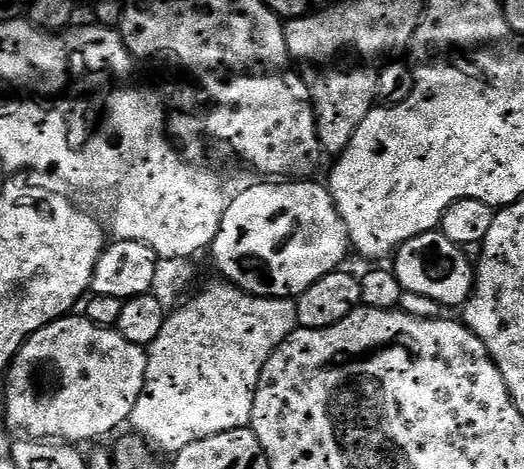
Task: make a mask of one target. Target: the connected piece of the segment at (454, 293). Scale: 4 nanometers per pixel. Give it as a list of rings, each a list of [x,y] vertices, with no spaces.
[[[440,229],[412,237],[403,247],[398,248],[393,256],[392,270],[400,281],[403,292],[420,293],[420,297],[432,297],[443,309],[461,309],[470,300],[474,291],[474,272],[472,259],[465,255],[459,244],[451,241]]]

